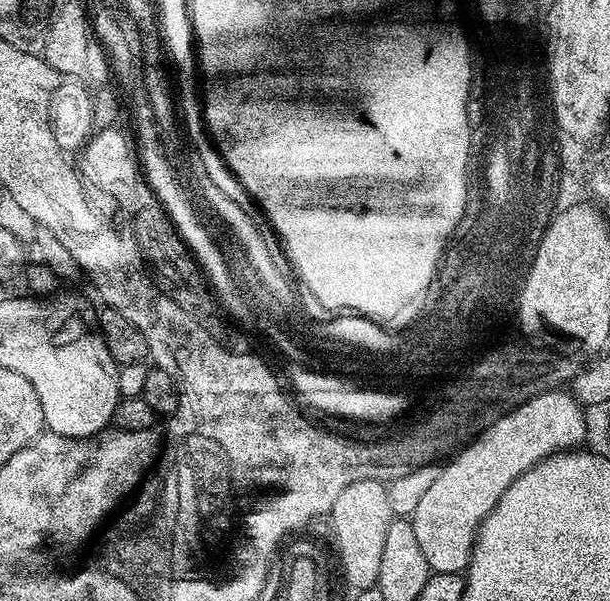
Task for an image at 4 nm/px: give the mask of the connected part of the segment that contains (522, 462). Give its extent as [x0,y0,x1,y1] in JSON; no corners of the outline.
[409,388,587,574]

